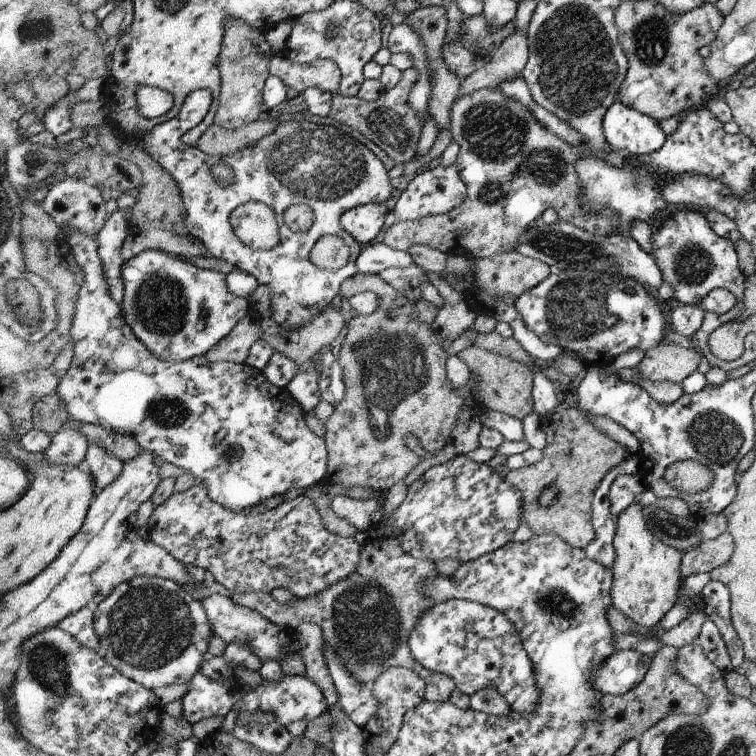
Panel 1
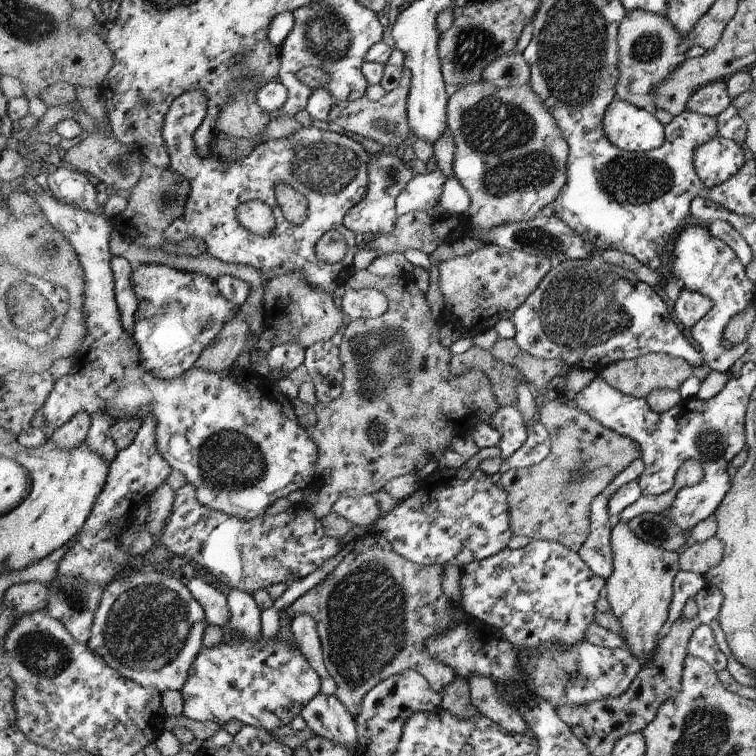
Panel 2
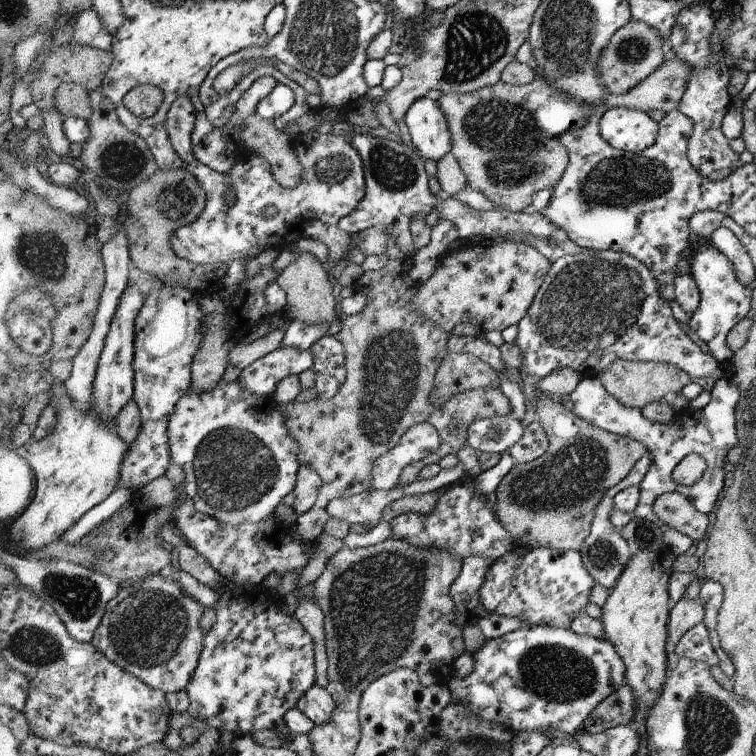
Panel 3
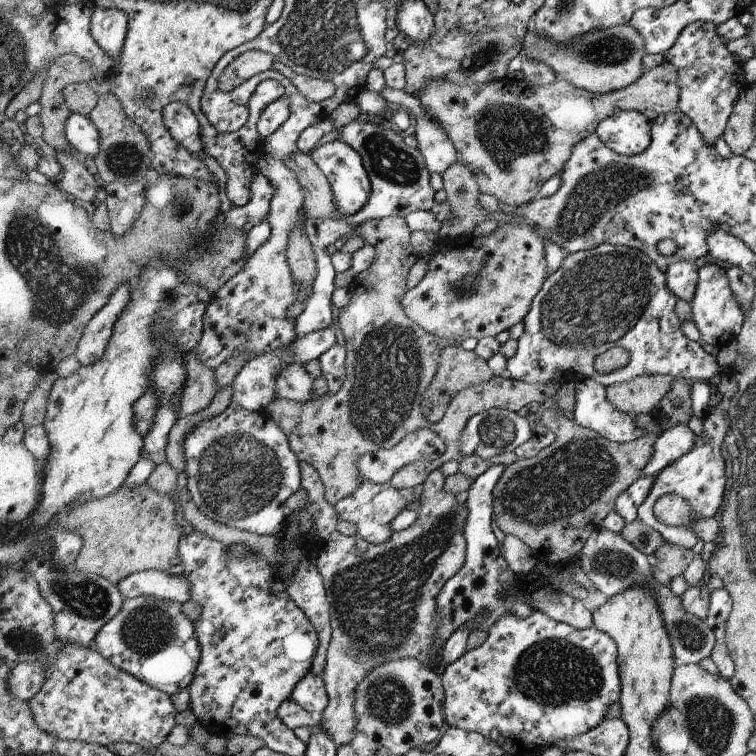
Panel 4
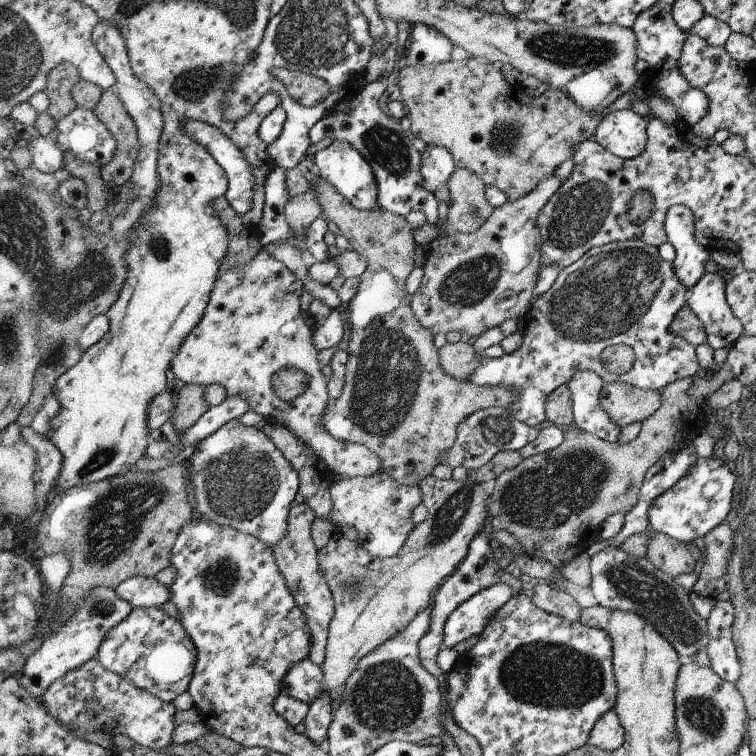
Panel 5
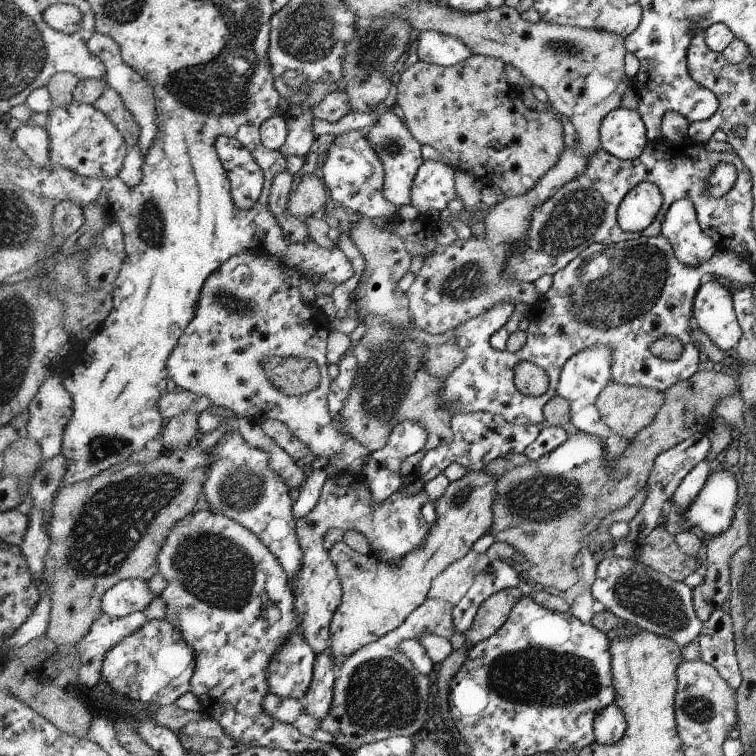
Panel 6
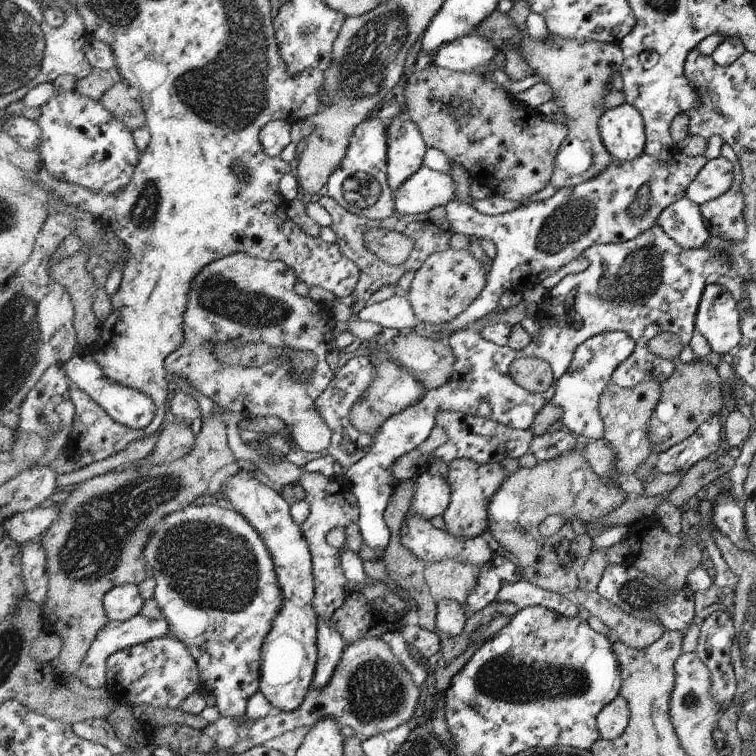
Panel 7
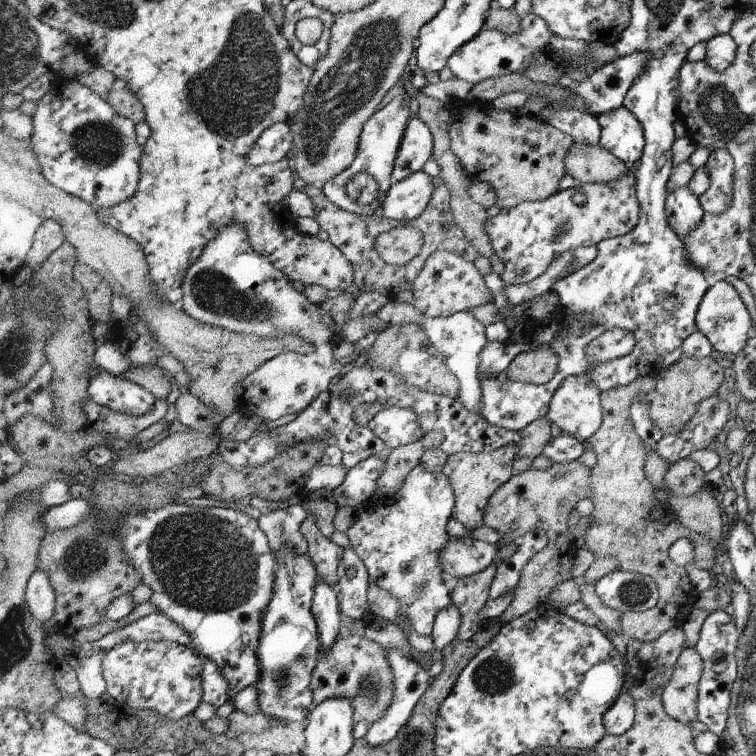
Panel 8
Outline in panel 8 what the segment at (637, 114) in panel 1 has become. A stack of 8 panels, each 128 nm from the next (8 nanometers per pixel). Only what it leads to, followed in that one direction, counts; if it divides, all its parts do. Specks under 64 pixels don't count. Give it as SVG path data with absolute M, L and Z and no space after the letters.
M622 105L598 115L597 121L601 128L599 143L627 166L637 165L643 156L646 133L636 114Z

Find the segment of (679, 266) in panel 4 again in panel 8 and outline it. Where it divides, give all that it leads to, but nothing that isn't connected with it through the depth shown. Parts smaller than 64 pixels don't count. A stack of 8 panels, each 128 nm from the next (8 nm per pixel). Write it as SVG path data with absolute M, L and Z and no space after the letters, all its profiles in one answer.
M689 185L667 194L665 212L668 222L680 238L695 231L705 215L697 196L692 194Z

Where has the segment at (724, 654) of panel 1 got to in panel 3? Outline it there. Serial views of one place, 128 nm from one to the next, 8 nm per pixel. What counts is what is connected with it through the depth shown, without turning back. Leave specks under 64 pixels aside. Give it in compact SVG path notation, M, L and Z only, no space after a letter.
M703 622L684 633L684 636L675 646L675 654L680 658L686 657L705 662L711 667L720 662L719 656L709 639L708 629Z

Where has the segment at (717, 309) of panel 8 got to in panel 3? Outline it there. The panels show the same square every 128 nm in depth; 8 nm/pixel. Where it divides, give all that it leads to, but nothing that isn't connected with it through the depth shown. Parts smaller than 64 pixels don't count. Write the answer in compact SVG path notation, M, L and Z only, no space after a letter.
M712 244L700 245L688 257L690 274L697 284L700 302L697 311L690 317L689 326L698 334L702 342L706 342L708 352L723 365L728 364L734 356L728 346L726 337L734 325L751 312L754 285L745 285L735 270L735 264Z

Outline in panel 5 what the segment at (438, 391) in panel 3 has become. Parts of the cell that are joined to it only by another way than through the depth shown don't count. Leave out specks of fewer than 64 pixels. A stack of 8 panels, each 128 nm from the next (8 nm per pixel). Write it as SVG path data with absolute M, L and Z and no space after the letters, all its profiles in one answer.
M459 341L446 343L440 348L440 366L448 377L466 381L474 368L482 364L483 354L477 353L471 344Z

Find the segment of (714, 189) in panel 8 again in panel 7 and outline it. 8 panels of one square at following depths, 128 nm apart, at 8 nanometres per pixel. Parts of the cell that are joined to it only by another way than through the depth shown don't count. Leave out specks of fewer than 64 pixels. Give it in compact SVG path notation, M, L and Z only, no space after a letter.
M729 144L722 145L720 156L727 158L734 165L735 179L728 192L700 204L699 210L702 222L711 235L722 237L725 241L740 242L747 236L742 166L738 155Z

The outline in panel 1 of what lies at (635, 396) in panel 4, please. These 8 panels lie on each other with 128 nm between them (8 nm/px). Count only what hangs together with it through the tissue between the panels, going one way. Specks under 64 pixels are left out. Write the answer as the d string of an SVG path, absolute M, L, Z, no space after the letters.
M680 340L658 343L648 349L637 366L644 378L680 383L697 371L702 354Z

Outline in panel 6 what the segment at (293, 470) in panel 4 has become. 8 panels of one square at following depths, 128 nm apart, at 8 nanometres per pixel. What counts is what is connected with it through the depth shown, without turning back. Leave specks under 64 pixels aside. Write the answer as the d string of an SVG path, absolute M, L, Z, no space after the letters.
M232 425L232 427L233 430L225 433L218 444L213 447L213 463L210 465L209 477L204 485L205 498L215 513L232 517L257 535L279 560L284 572L289 576L289 582L291 582L291 578L303 564L303 550L300 548L299 539L296 536L296 518L294 502L289 495L290 488L286 481L270 468L269 452L262 447L250 446L236 425Z

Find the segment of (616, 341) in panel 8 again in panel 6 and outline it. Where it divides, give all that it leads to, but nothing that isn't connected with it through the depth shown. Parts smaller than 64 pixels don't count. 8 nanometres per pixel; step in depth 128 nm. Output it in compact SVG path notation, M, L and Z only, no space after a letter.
M594 345L576 353L568 360L559 378L557 396L564 397L569 402L571 423L579 431L596 435L604 441L612 434L610 427L600 418L599 410L595 406L598 393L608 384L611 378L611 364L613 349L609 345Z

